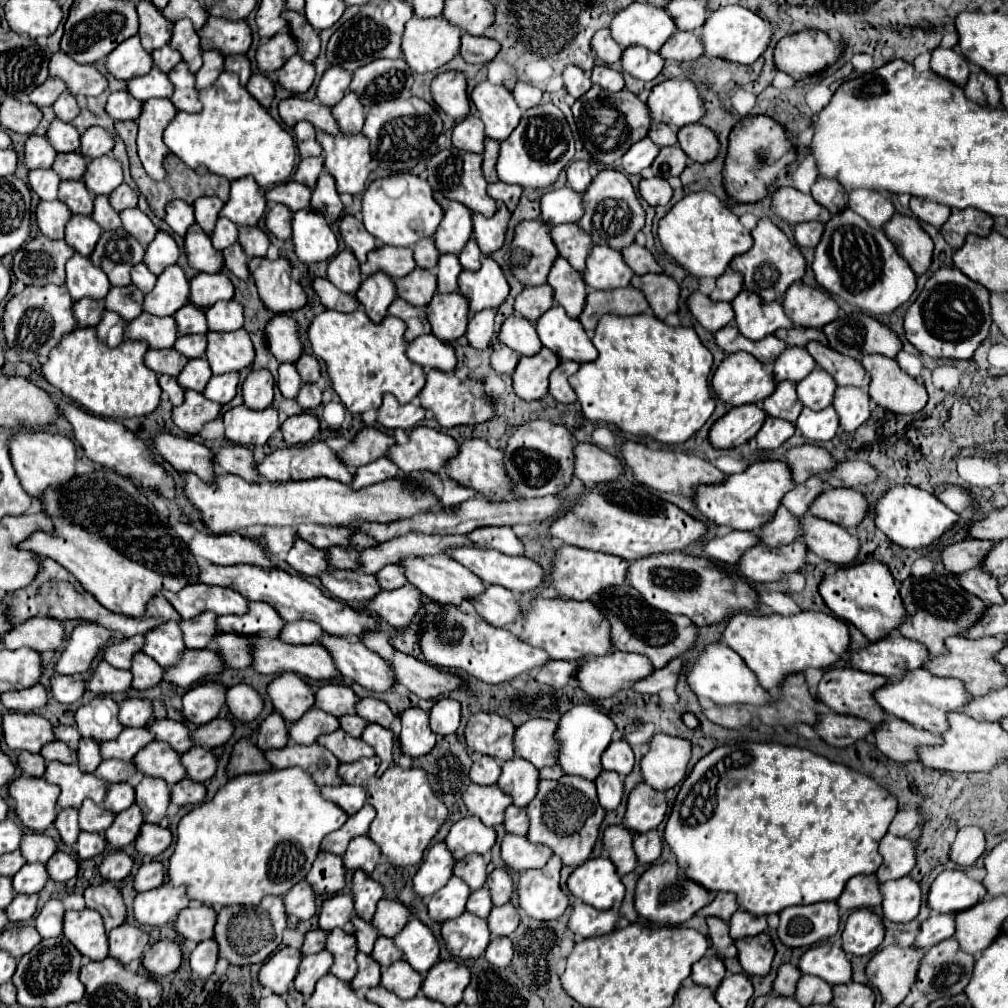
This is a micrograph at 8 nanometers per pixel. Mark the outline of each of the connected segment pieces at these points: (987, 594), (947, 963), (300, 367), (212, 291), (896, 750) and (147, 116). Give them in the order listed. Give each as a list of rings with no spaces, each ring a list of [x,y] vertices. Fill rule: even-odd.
[[[982,568],[968,570],[966,574],[958,576],[958,582],[962,582],[962,588],[968,590],[970,594],[976,594],[978,598],[990,602],[990,604],[1002,604],[1004,598],[1000,594],[1000,582],[992,574],[988,574]]]
[[[954,938],[942,940],[922,956],[916,988],[928,1002],[952,998],[964,992],[970,982],[972,968],[974,956],[962,952]]]
[[[304,354],[304,356],[298,358],[296,370],[298,370],[302,382],[314,384],[314,382],[320,378],[320,364],[318,364],[318,360],[316,360],[314,356],[310,356],[310,354]]]
[[[196,274],[190,280],[190,304],[198,308],[214,306],[220,300],[230,300],[234,286],[224,274]]]
[[[886,718],[886,722],[876,726],[874,736],[882,754],[894,762],[916,762],[920,746],[940,746],[944,742],[942,736],[914,728],[898,718]]]
[[[154,98],[142,104],[142,114],[138,118],[138,156],[144,170],[154,180],[162,180],[166,176],[166,170],[162,170],[162,160],[168,148],[162,142],[162,132],[170,124],[174,114],[174,104],[166,98]]]

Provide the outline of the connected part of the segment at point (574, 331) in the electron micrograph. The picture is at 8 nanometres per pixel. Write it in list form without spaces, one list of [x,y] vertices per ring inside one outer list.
[[[560,306],[550,308],[542,318],[538,318],[536,330],[542,346],[552,350],[560,360],[586,364],[598,356],[594,344],[582,330],[582,324],[572,320],[564,310],[560,310]]]

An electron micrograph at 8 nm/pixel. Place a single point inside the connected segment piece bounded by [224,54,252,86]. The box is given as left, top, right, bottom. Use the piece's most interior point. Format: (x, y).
(239, 64)

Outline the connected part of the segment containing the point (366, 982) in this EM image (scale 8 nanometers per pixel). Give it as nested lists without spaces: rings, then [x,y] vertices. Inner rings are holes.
[[[358,952],[356,962],[358,962],[358,974],[350,982],[350,986],[354,990],[366,990],[366,988],[378,986],[380,984],[380,966],[362,952]]]

